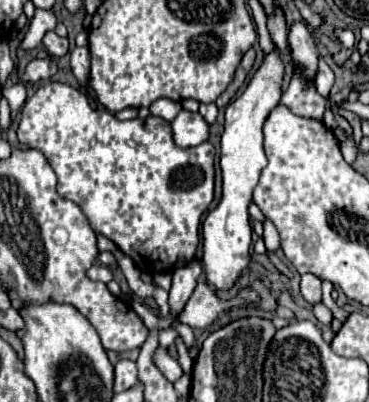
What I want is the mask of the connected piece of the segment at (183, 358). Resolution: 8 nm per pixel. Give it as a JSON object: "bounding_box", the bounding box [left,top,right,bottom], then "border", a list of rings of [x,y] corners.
{"bounding_box":[175,336,192,375],"border":[[[181,336],[176,338],[175,345],[178,351],[178,363],[180,363],[180,366],[184,369],[184,373],[190,375],[190,371],[192,371],[192,357],[188,355]]]}

